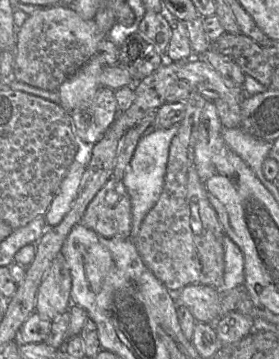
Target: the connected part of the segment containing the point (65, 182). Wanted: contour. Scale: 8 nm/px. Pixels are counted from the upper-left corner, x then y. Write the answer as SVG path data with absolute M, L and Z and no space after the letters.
M83 149L75 156L61 182L59 191L44 214L48 227L56 226L63 220L77 196L77 191L86 168L86 155L83 156L81 155L82 153Z

